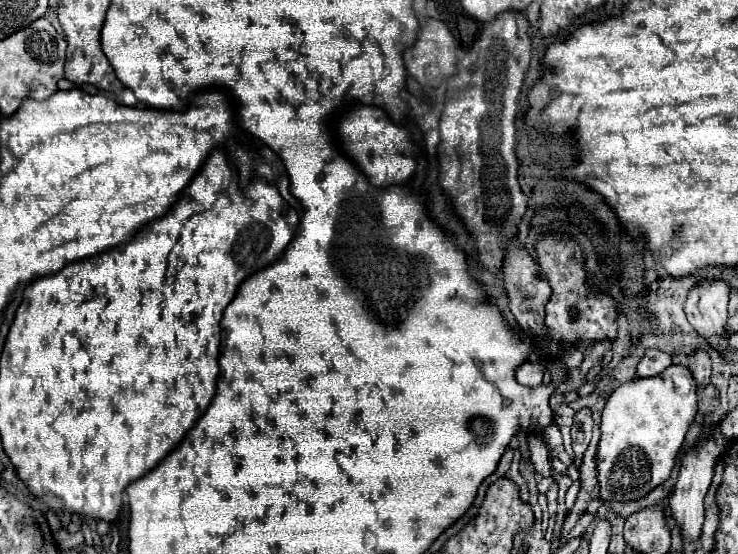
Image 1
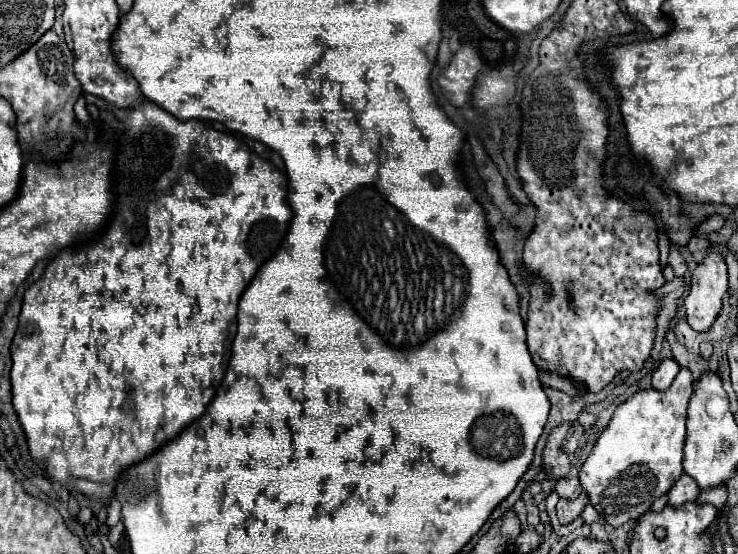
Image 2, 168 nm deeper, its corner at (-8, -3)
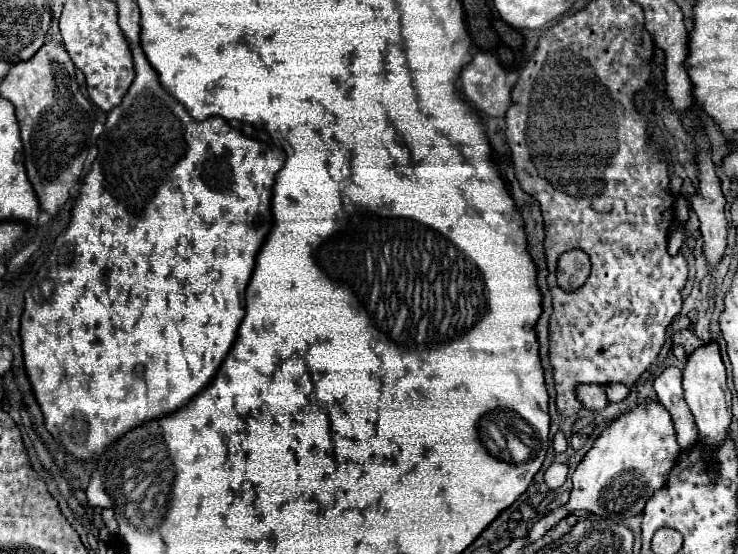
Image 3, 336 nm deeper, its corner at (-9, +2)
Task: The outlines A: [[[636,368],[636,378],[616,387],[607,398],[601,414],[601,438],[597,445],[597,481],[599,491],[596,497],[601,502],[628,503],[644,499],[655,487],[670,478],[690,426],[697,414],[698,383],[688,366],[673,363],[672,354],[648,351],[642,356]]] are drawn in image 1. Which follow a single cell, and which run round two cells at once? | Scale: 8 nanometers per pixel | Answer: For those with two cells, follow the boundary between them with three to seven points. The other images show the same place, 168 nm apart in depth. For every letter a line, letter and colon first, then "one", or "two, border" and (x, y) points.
A: two, border (673, 363), (669, 364), (655, 376), (637, 377)

